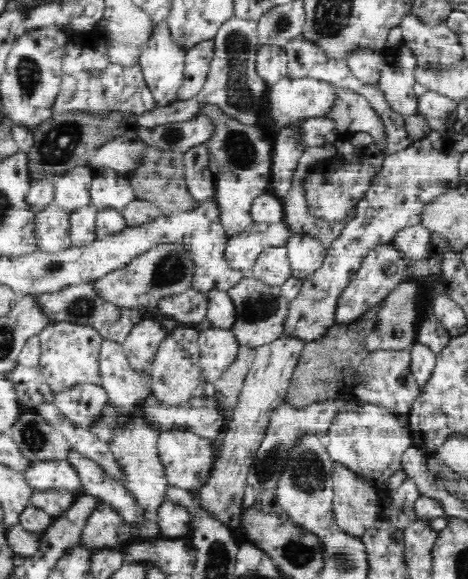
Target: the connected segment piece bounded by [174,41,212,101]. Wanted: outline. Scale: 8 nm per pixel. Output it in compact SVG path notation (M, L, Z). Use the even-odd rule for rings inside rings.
M202 41L185 49L184 78L174 96L174 101L188 101L200 93L207 78L211 48L212 41Z

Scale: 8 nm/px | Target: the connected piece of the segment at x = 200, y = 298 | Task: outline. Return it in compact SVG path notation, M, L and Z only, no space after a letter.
M194 288L162 298L159 307L180 321L200 323L207 315L207 293Z

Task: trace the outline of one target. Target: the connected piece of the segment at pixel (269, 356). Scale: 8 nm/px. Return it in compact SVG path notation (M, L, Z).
M284 331L272 342L254 349L255 360L246 375L243 389L232 414L232 421L224 440L224 450L222 454L217 454L208 484L202 490L198 490L200 503L233 528L239 524L244 509L243 494L251 464L266 436L272 411L280 407L289 395L293 374L300 363L306 344L306 337Z

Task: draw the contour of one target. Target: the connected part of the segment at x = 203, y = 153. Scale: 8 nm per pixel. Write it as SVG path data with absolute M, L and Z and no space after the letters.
M205 144L188 148L184 154L187 191L195 202L202 202L215 196L215 174L209 168L209 151Z

